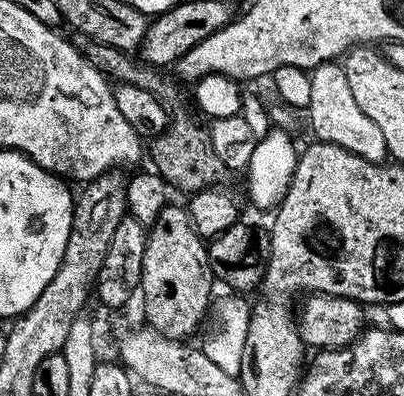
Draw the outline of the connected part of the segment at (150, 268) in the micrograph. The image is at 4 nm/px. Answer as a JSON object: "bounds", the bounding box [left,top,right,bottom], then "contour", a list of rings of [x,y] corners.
{"bounds":[139,205,213,341],"contour":[[[168,205],[157,213],[157,221],[149,225],[145,261],[141,265],[139,291],[143,295],[146,326],[166,339],[187,341],[203,323],[211,303],[213,276],[207,243],[192,225],[186,206]]]}

